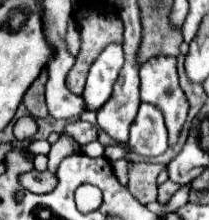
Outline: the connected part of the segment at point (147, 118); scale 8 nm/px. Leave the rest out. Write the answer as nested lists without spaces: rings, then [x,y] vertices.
[[[140,105],[140,111],[130,127],[128,147],[142,157],[156,157],[168,149],[166,125],[158,109],[152,105]]]

